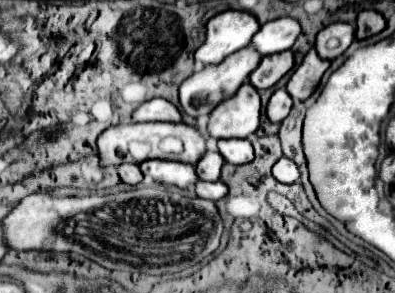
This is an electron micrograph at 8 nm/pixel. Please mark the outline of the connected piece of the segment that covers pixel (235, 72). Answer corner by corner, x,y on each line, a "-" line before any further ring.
250,45
246,47
246,51
238,51
238,55
230,55
230,59
226,59
226,63
218,63
218,67
204,67
202,71
194,73
192,77
188,77
182,85
180,85
180,105
182,109
192,115
198,117
206,105
208,105
208,113
224,99
232,97
238,87
246,81
246,77
258,67
262,57
258,57
258,51

